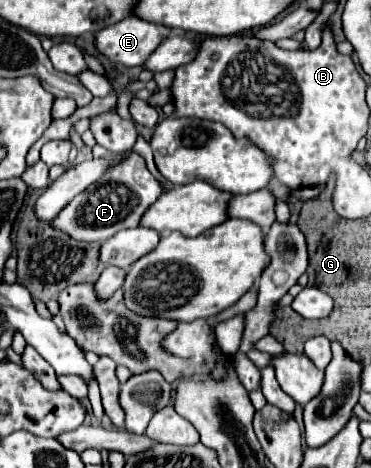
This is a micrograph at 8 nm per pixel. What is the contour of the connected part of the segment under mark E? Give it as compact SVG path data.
M129 16L113 26L103 28L97 34L95 46L113 64L119 66L143 66L145 58L157 50L161 40L169 36L171 28L143 22L137 16Z

